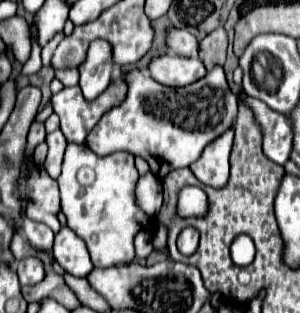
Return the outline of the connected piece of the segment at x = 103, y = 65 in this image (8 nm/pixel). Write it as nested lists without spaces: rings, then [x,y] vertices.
[[[93,40],[85,62],[79,66],[79,88],[87,100],[95,100],[113,80],[111,44],[107,40]]]

